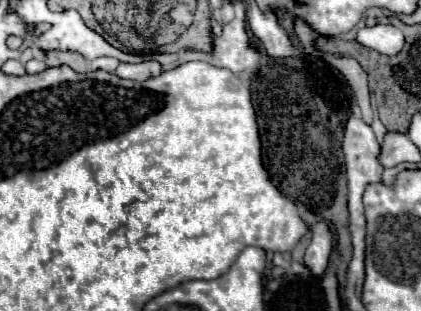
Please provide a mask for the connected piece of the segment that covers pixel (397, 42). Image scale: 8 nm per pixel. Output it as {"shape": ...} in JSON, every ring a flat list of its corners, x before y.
{"shape":[[375,24,369,28,363,28,357,32,357,42,377,50,379,54,385,56,395,56,403,50,405,38,403,32,397,26,391,24]]}

